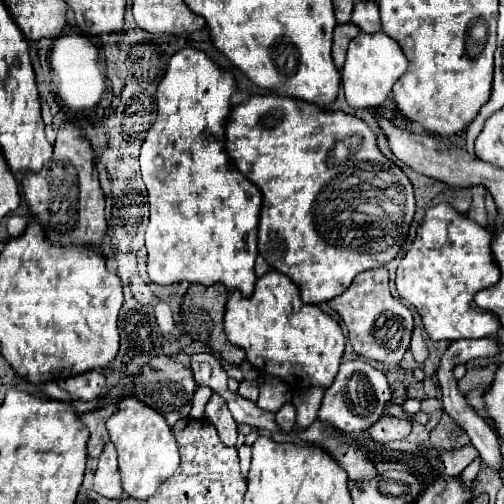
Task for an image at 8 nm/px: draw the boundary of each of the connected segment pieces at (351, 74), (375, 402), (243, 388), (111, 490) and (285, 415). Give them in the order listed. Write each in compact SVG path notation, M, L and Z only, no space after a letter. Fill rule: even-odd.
M382 31L370 35L358 33L358 37L354 37L354 41L350 41L348 45L346 63L342 69L342 87L348 105L356 109L380 107L390 97L392 85L406 73L406 69L408 69L408 59L392 37L388 37Z
M344 361L340 365L334 383L324 393L318 419L332 423L334 427L346 433L364 431L380 419L388 401L390 401L390 387L386 375L380 369L376 369L368 361Z
M242 381L238 388L238 394L244 399L256 401L258 399L258 385L254 381Z
M106 443L102 455L98 457L98 469L94 473L94 491L108 499L120 499L124 493L116 467L116 449L112 443Z
M286 403L282 409L276 411L276 423L284 429L284 431L290 431L296 423L296 407L292 403Z

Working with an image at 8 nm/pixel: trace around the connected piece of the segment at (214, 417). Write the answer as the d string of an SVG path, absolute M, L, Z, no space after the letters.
M216 393L210 397L210 401L206 405L204 419L210 421L216 427L216 431L218 431L224 445L230 445L230 447L236 445L236 437L238 437L236 421L234 421L232 413L228 411L226 401L222 401L222 397L218 397Z

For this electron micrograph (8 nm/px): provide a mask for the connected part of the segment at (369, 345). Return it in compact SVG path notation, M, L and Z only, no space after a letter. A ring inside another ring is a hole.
M384 267L358 273L352 285L342 295L330 299L328 305L342 317L344 325L348 327L352 349L358 355L380 361L384 365L396 365L402 361L414 327L412 311L392 297L388 287L388 271Z

